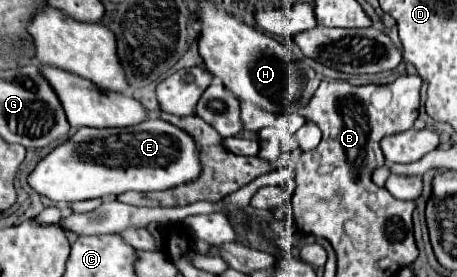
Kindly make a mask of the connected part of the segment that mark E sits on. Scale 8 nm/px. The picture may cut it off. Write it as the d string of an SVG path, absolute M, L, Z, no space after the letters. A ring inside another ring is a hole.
M149 118L129 128L79 128L75 136L71 136L65 144L57 146L37 164L37 168L29 176L29 184L41 196L51 198L53 202L77 202L89 198L105 198L111 194L119 196L127 190L169 190L193 182L201 176L203 164L199 154L199 144L189 132L161 118Z

